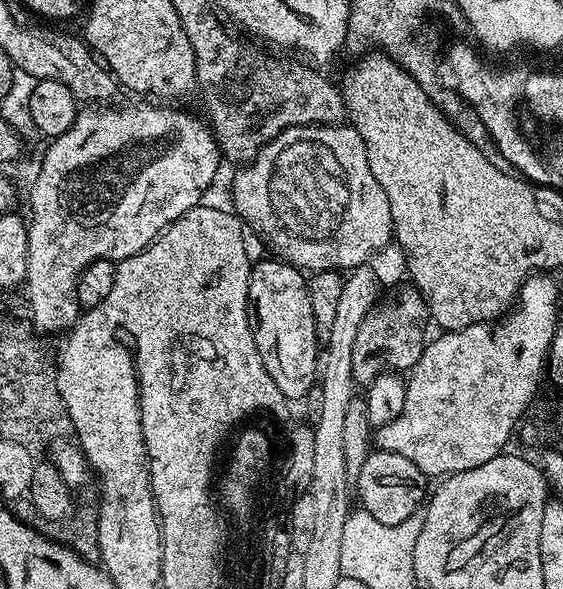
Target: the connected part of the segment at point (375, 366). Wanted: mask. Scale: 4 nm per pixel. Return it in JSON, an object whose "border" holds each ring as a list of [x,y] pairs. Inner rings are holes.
{"border":[[[415,286],[400,288],[379,303],[365,316],[358,327],[358,336],[353,348],[353,378],[360,386],[367,386],[389,370],[407,373],[418,362],[424,349],[424,327],[430,324],[428,302]],[[384,300],[384,301],[383,301]]]}

